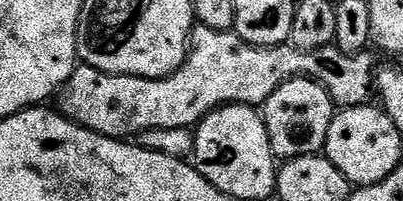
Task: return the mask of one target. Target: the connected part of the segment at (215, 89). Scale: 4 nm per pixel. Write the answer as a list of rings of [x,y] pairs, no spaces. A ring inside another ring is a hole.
[[[201,25],[193,29],[190,42],[192,47],[187,58],[168,78],[135,78],[129,74],[107,74],[92,66],[77,65],[70,80],[66,80],[66,84],[59,91],[60,113],[66,115],[72,122],[90,128],[102,136],[132,140],[137,134],[154,128],[195,127],[211,110],[216,110],[219,106],[235,104],[263,107],[264,102],[270,100],[274,92],[278,92],[280,85],[289,82],[291,78],[312,78],[316,82],[321,82],[323,86],[327,86],[328,95],[340,108],[367,106],[371,99],[368,97],[371,94],[373,97],[374,94],[374,71],[377,66],[368,52],[347,54],[335,44],[321,50],[300,50],[291,44],[252,46],[232,30],[211,30]]]

